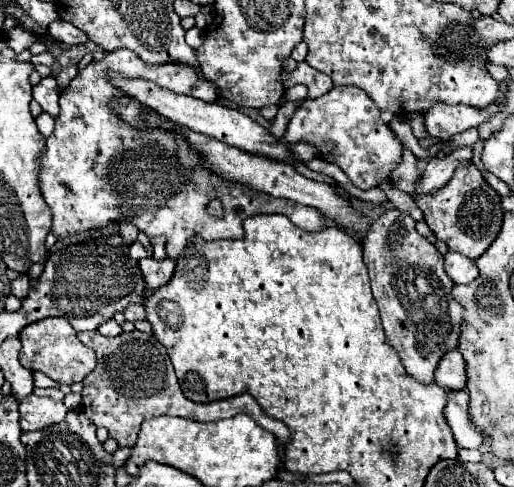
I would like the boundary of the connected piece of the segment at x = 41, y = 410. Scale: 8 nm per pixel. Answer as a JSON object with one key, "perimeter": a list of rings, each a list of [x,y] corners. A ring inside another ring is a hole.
{"perimeter":[[[29,394],[23,402],[19,402],[19,424],[21,430],[41,430],[51,424],[57,424],[67,414],[67,408],[63,402],[57,402],[53,398],[41,398],[35,394]]]}

